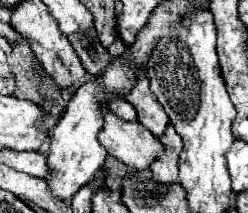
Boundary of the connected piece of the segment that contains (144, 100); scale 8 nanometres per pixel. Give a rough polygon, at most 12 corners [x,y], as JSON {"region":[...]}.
{"region":[[145,73],[125,101],[137,121],[161,135],[169,123]]}

